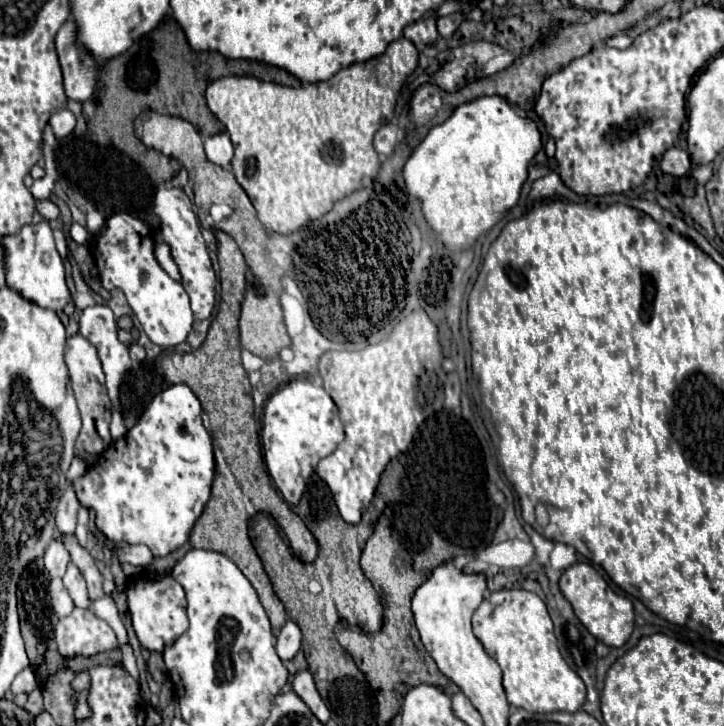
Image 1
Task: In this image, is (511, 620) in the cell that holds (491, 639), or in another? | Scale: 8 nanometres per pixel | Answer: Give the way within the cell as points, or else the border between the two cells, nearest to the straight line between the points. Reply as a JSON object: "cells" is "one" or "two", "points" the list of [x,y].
{"cells":"one","points":[[499,624]]}

